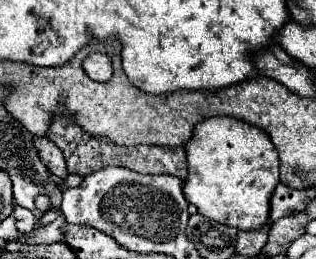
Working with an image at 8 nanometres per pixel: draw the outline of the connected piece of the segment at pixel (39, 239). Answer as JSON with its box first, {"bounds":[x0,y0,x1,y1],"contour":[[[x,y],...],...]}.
{"bounds":[29,215,65,243],"contour":[[[59,215],[57,221],[49,223],[47,227],[39,229],[39,231],[33,231],[29,233],[29,241],[31,243],[57,243],[63,239],[63,233],[61,233],[61,225],[65,223],[65,217]]]}

